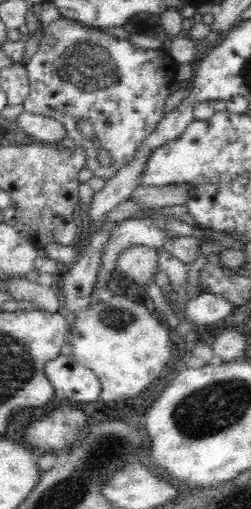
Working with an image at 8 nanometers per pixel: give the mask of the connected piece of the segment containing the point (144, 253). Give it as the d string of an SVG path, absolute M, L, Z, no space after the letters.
M145 245L124 249L116 261L119 272L143 287L146 283L153 282L153 274L158 266L158 250Z

